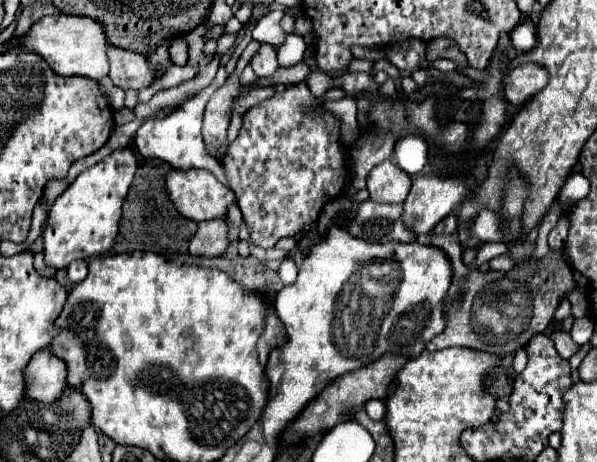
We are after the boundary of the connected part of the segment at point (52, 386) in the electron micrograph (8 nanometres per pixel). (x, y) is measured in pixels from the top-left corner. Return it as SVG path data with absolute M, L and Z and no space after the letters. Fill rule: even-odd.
M41 351L33 355L25 377L27 385L31 385L25 393L27 399L53 403L67 389L67 365L51 351Z

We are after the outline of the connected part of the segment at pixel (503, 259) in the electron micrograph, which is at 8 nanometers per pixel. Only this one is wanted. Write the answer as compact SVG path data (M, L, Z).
M499 255L499 257L491 259L487 265L489 265L489 269L493 269L493 271L509 271L515 263L513 263L513 259L511 259L509 255Z

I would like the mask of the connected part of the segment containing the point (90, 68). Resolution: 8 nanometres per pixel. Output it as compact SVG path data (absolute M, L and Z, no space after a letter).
M47 15L39 19L31 29L19 37L19 47L25 51L33 51L41 55L49 67L57 75L83 75L99 81L109 73L109 63L107 63L107 45L105 33L101 33L101 25L97 25L93 19L87 17L77 17L77 15Z

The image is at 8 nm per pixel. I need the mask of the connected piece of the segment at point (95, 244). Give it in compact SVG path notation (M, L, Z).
M131 149L113 151L103 161L79 173L77 179L53 201L43 231L43 253L47 265L67 269L75 259L89 259L113 247L121 219L121 205L135 177L137 163L137 155Z

